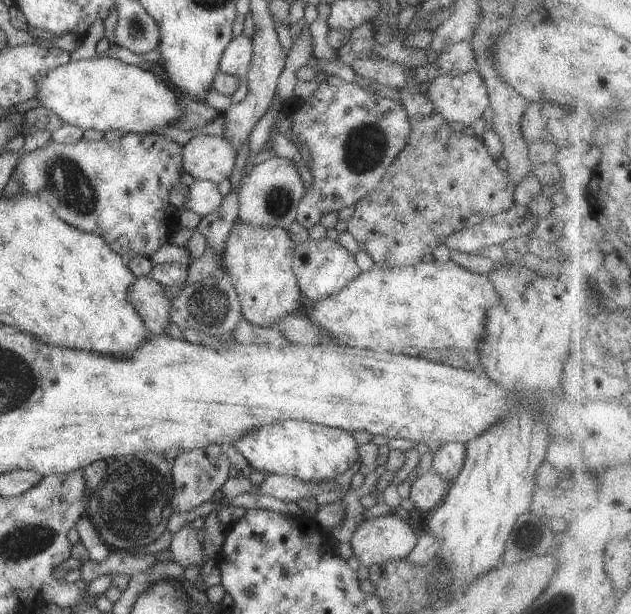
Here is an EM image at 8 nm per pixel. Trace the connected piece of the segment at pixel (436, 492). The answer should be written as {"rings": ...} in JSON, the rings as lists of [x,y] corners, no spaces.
{"rings":[[[428,471],[411,483],[409,498],[416,509],[430,512],[430,509],[434,509],[442,503],[450,486],[451,482],[444,481],[436,473]]]}

